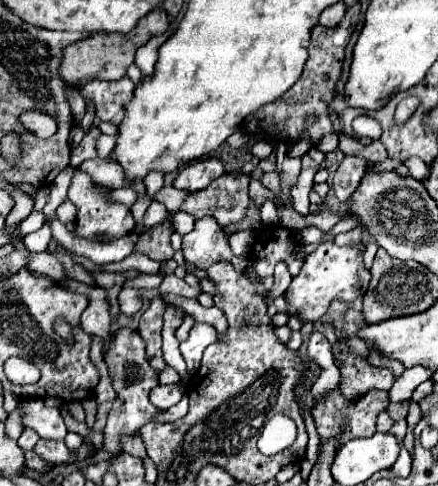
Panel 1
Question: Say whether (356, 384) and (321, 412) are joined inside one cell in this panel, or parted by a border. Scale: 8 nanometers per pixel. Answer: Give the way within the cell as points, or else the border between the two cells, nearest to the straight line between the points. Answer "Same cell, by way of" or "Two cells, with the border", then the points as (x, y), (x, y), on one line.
Two cells, with the border (341, 383), (342, 394), (348, 400), (355, 400), (355, 397), (362, 396), (363, 393), (371, 389), (388, 390)

